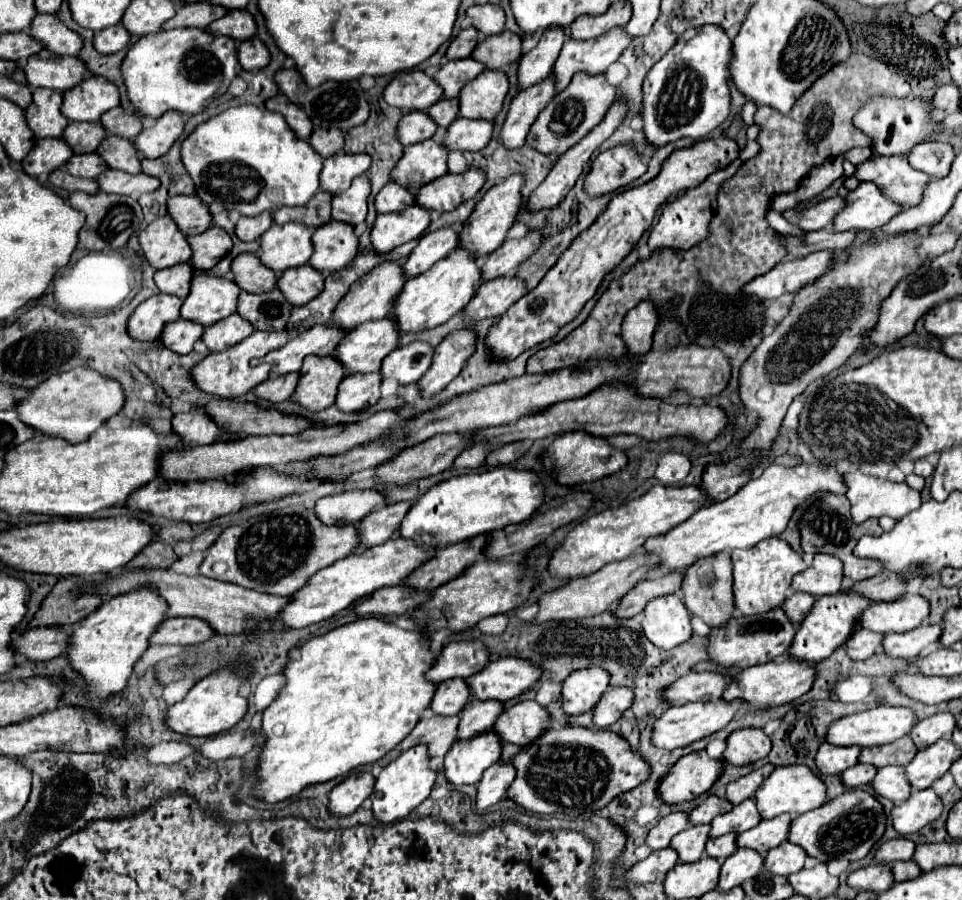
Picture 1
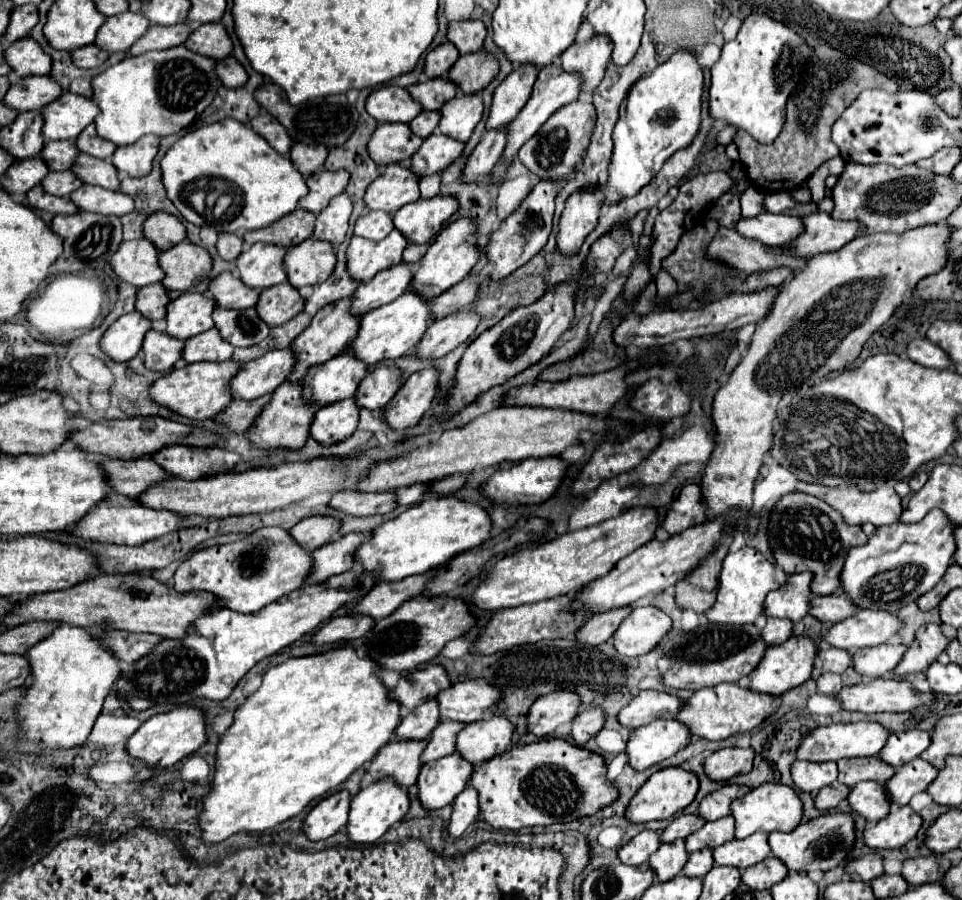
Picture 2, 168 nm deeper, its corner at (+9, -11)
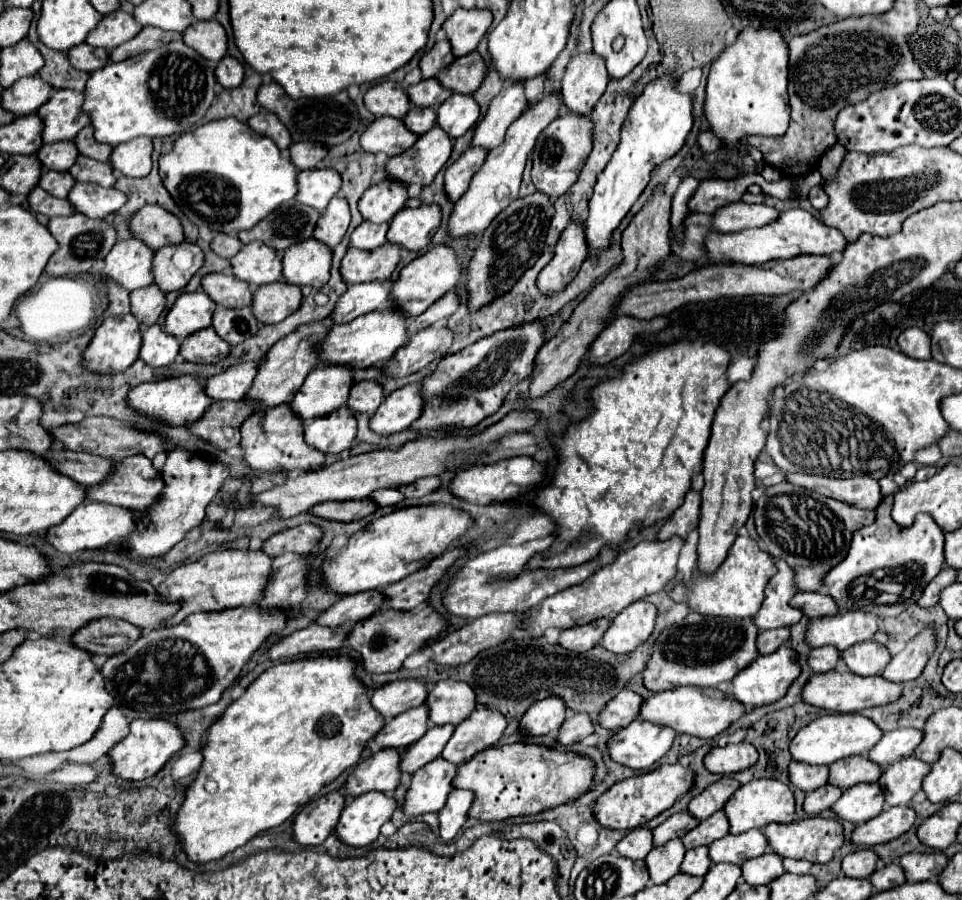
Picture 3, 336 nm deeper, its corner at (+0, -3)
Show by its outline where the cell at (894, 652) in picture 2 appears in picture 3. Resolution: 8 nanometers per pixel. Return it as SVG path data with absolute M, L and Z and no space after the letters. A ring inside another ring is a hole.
M876 641L856 643L842 651L842 661L846 663L846 667L862 677L880 675L880 671L884 671L884 667L888 665L888 659L892 659L888 647Z

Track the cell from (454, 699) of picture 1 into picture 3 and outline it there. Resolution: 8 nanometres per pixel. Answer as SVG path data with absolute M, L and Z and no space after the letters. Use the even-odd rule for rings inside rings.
M428 703L408 709L402 715L396 715L390 719L390 723L384 725L384 729L374 737L374 741L380 747L394 747L404 749L412 743L416 743L424 733L430 729L430 707Z

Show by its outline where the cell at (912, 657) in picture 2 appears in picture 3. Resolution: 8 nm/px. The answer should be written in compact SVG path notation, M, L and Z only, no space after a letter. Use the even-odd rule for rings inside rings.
M926 627L914 639L910 639L900 653L892 657L892 661L882 673L884 679L894 683L916 679L934 651L936 651L936 631L932 631L932 627Z

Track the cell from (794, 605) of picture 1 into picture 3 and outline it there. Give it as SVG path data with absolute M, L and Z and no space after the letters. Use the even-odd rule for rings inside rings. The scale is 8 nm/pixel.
M780 627L776 631L762 631L758 635L758 651L762 655L776 651L782 643L786 643L790 639L790 627Z

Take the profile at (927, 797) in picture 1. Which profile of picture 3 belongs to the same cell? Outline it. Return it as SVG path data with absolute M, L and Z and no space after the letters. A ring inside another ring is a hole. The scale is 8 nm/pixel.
M892 807L872 817L870 821L858 825L852 833L852 841L858 847L874 847L878 843L888 843L904 835L916 821L916 811L912 807Z

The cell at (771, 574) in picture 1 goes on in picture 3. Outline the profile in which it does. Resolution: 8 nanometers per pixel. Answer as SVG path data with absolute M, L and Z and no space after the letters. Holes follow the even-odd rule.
M738 537L734 545L730 547L726 561L720 565L720 569L714 575L704 577L704 575L694 573L690 587L676 585L670 597L676 603L684 603L702 615L754 617L756 611L760 609L760 603L764 601L764 587L772 579L772 575L776 575L774 557L762 551L754 539Z

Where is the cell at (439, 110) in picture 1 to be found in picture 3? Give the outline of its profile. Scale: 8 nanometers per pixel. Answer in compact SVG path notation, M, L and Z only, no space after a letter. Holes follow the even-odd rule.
M412 107L408 111L408 115L404 117L404 123L410 131L424 135L426 131L430 131L436 125L436 111L432 107L422 109L422 107Z

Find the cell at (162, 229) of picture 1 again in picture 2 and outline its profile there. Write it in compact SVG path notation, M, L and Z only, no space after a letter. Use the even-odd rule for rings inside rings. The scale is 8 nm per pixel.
M147 239L123 241L115 255L109 259L109 265L119 277L119 281L141 289L163 279L163 271L157 263L157 257L159 251L151 247Z

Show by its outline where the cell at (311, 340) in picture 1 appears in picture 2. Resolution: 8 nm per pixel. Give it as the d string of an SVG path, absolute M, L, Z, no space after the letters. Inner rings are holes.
M291 349L269 351L267 355L245 363L229 381L231 397L251 401L275 391L275 387L287 379L291 363L295 363Z

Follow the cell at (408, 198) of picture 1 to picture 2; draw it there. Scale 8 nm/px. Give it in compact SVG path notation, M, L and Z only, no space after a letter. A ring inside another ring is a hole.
M369 211L365 217L359 217L353 235L365 237L369 241L381 241L393 231L391 215L383 215L383 211Z

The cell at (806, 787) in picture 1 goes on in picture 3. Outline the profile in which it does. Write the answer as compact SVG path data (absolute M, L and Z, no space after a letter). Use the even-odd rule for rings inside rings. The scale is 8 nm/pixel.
M756 779L746 785L742 785L730 801L724 805L724 813L730 821L730 833L740 835L752 827L764 829L770 823L792 823L794 821L794 793L790 787L778 779Z

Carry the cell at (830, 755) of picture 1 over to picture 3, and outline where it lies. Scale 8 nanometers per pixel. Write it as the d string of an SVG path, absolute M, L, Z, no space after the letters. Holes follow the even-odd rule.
M792 761L788 771L790 771L790 781L806 793L828 783L828 767Z

